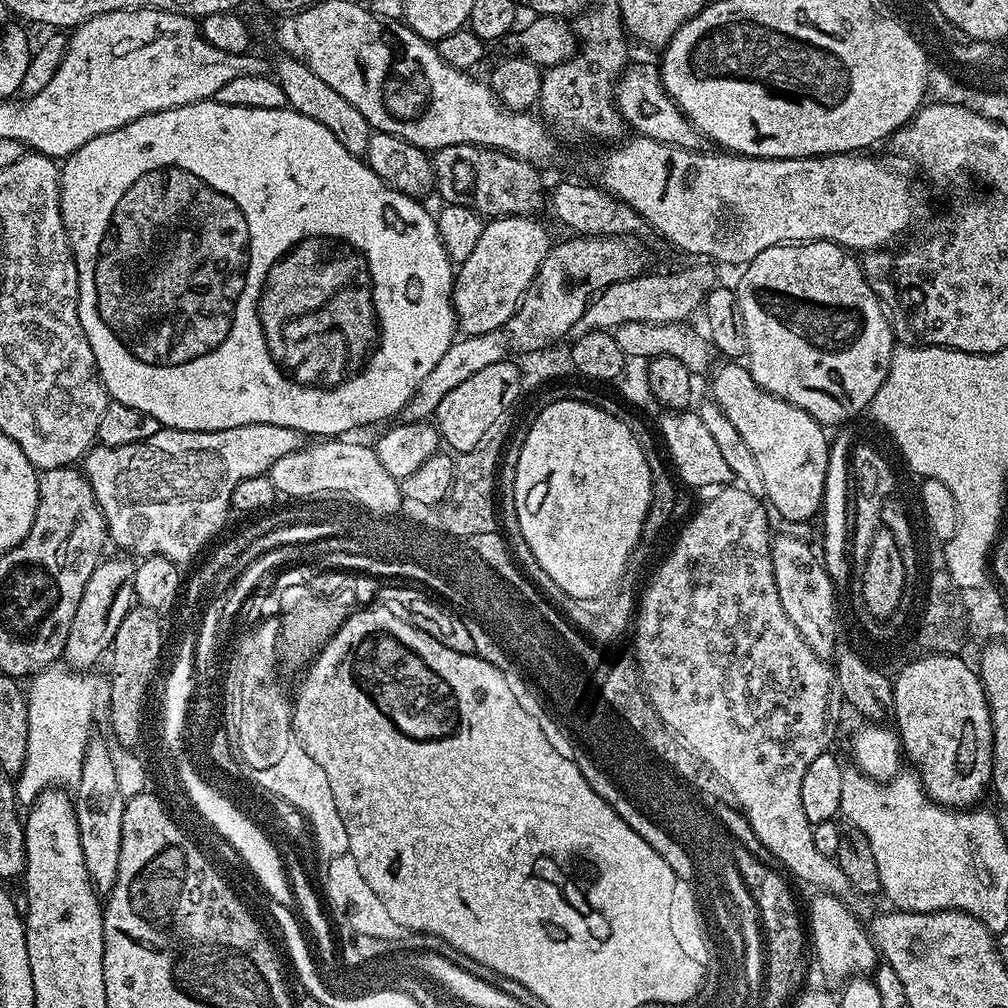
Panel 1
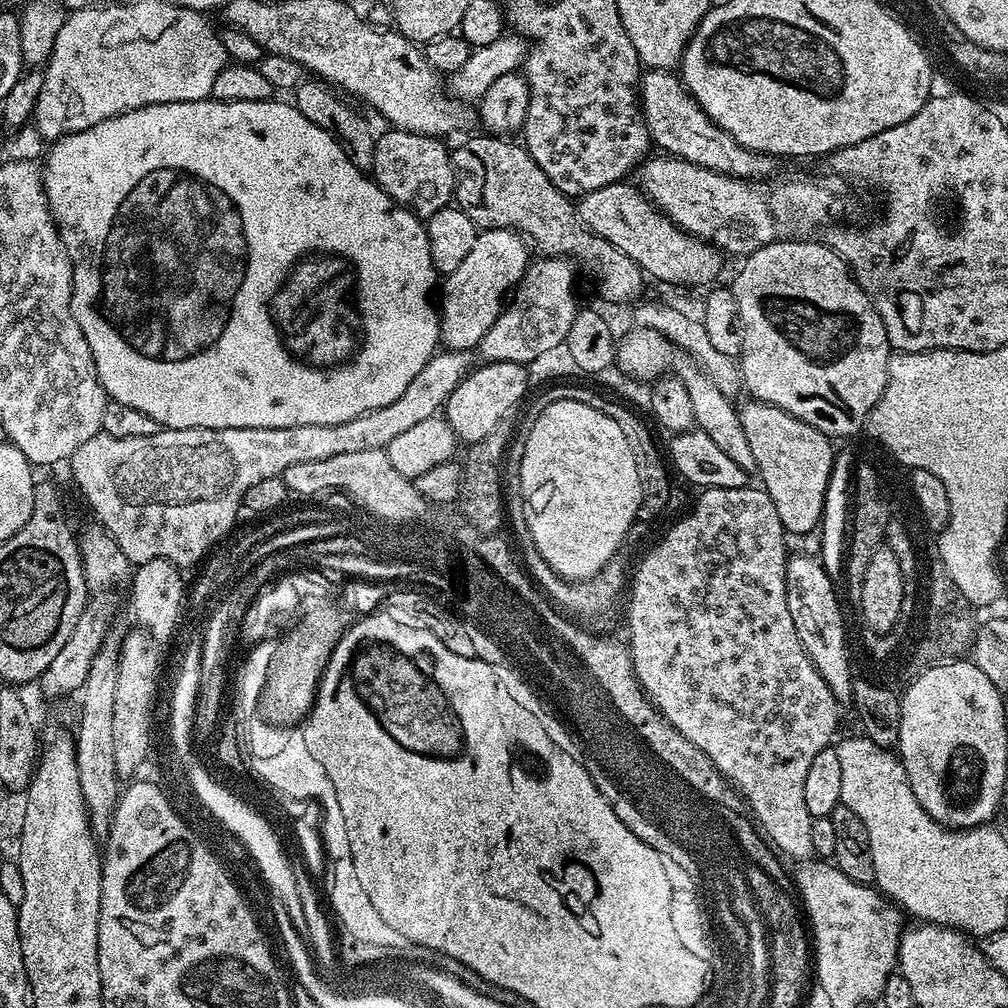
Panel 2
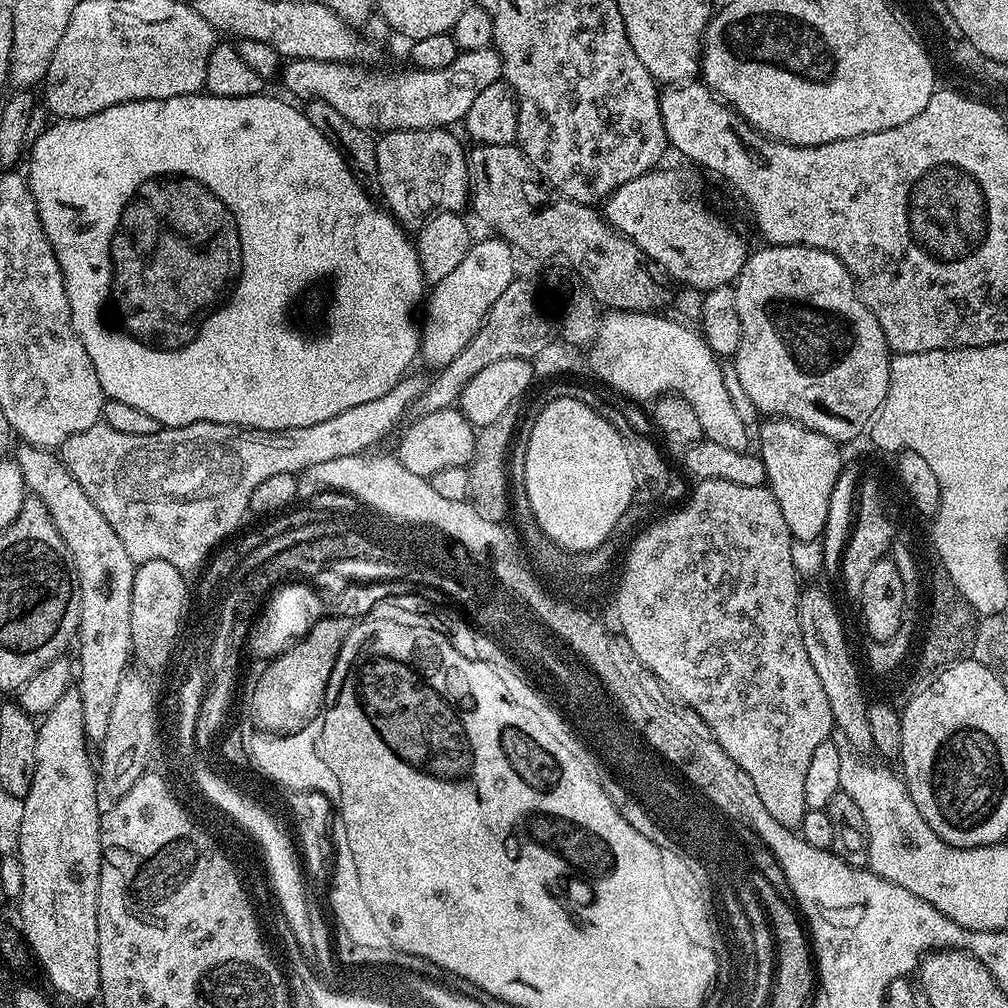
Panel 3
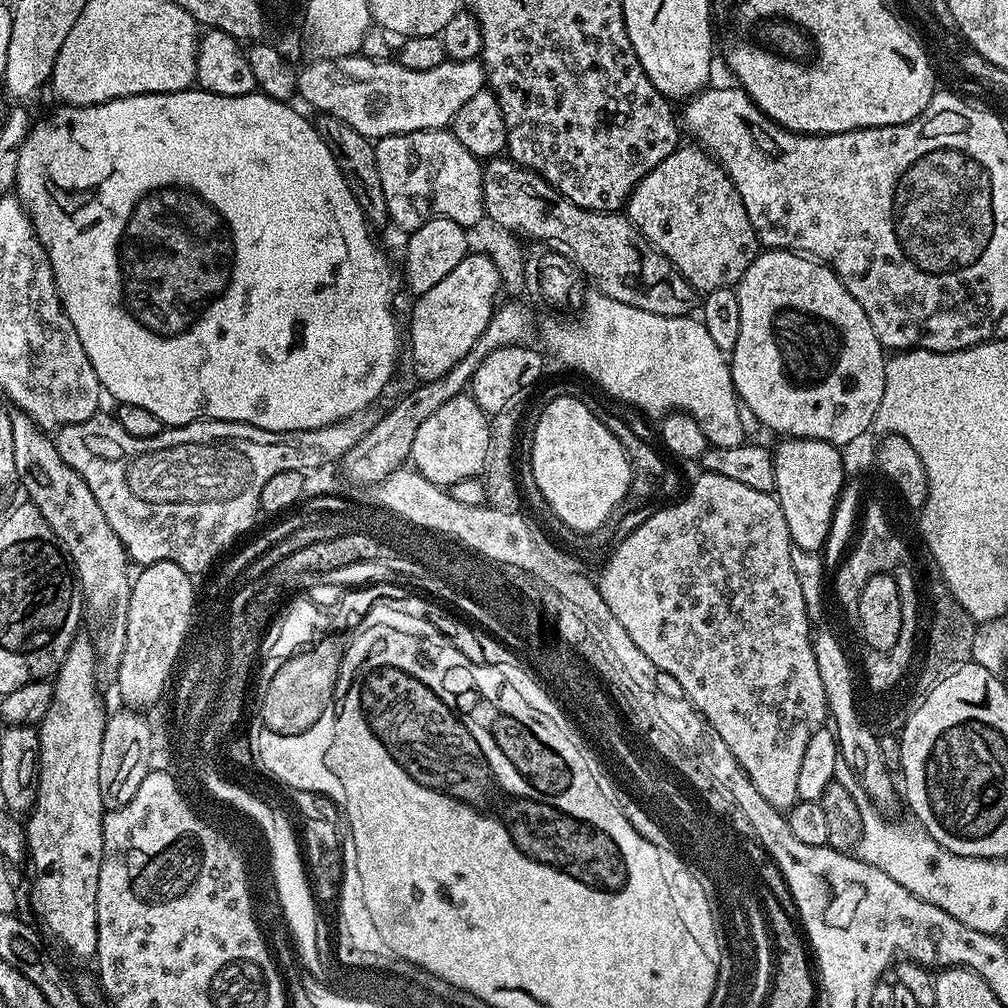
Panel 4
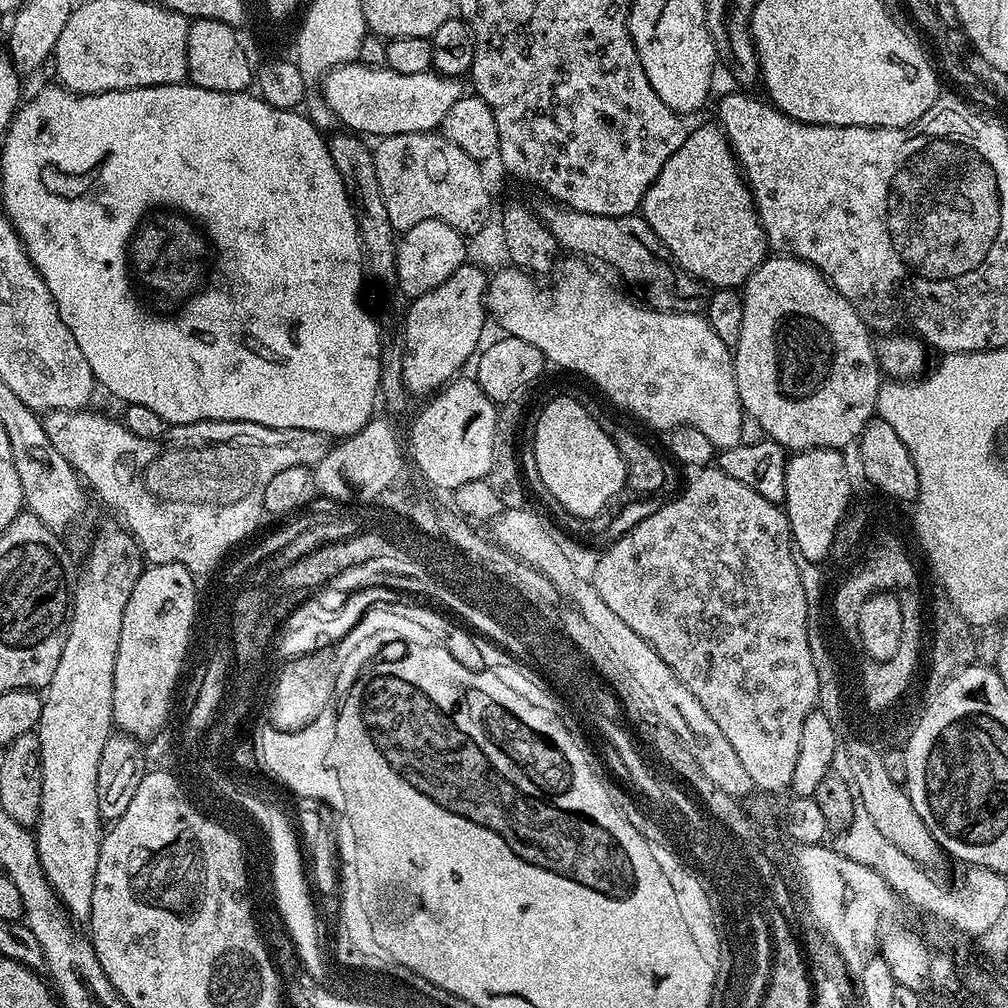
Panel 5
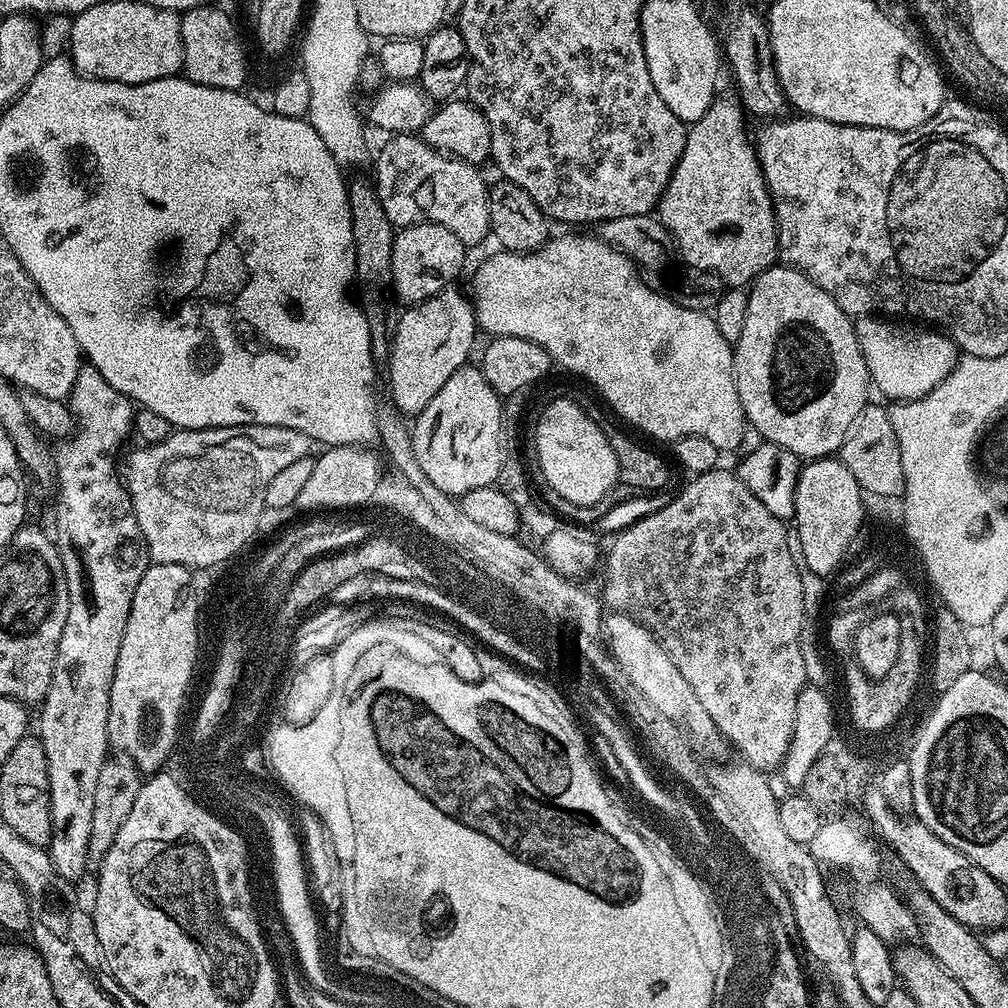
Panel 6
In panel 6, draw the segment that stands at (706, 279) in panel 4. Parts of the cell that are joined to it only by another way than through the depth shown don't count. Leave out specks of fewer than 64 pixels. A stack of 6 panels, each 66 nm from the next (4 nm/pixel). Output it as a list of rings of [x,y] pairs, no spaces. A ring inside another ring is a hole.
[[[731,99],[713,100],[710,110],[706,110],[700,121],[688,128],[682,158],[678,158],[670,182],[660,196],[658,219],[671,234],[683,263],[685,260],[700,272],[713,272],[717,281],[725,280],[725,285],[744,288],[777,263],[776,215],[772,213],[772,199],[764,175],[760,173],[750,132],[744,129],[746,113],[739,99]]]

